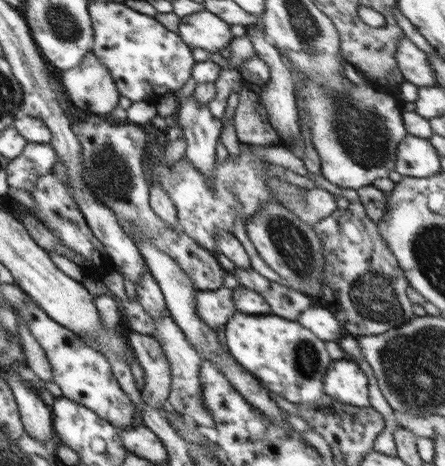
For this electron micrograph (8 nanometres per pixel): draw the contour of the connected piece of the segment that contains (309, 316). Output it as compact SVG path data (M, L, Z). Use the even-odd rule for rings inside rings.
M310 307L310 309L302 311L298 317L298 323L304 325L306 329L310 329L322 341L338 342L346 334L346 331L340 327L341 323L337 317L322 307Z

